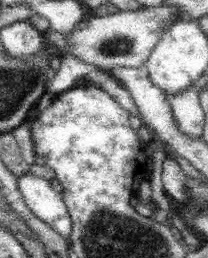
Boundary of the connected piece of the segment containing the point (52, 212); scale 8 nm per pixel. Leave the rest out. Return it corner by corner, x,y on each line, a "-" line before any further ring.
28,172
17,180
17,186
28,209
68,240
72,222
63,195
52,189
51,182

